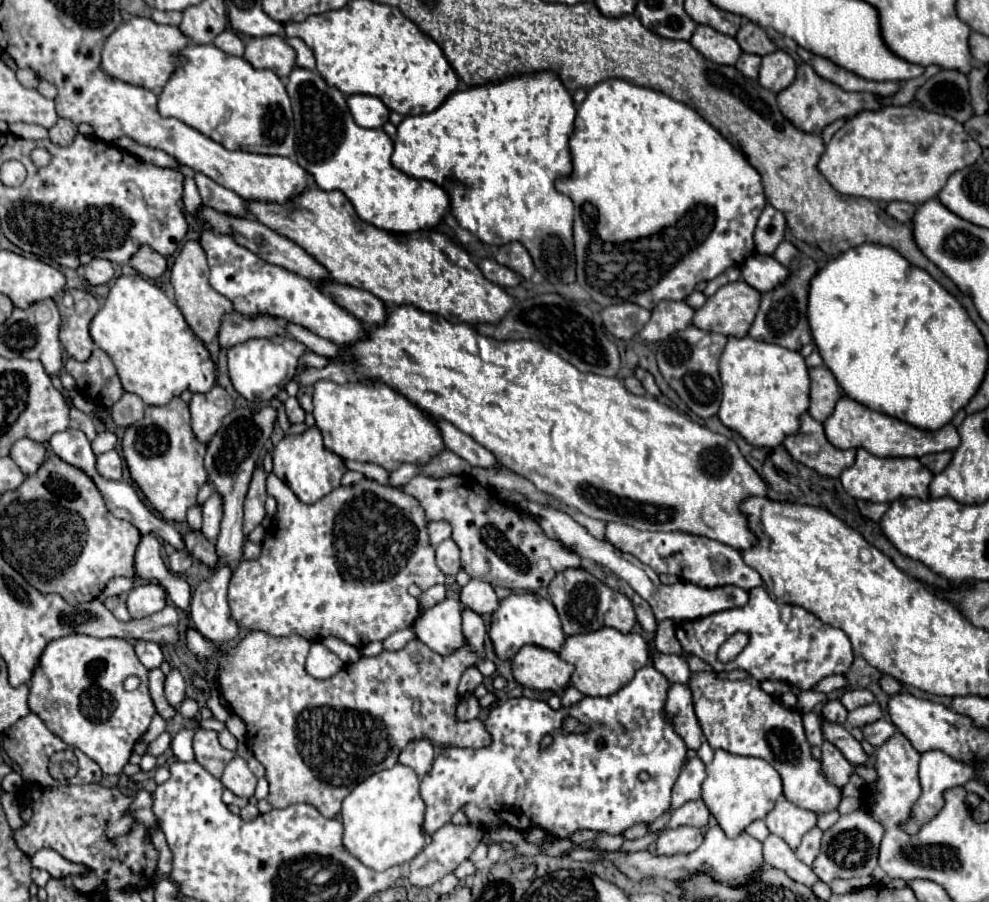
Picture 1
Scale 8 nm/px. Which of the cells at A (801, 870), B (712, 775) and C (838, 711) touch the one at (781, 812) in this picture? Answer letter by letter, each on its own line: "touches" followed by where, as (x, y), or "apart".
A: touches (783, 840)
B: touches (770, 809)
C: apart

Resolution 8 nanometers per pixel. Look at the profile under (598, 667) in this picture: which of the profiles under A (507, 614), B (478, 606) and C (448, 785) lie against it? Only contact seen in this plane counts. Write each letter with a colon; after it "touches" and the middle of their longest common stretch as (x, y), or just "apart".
A: touches (562, 645)
B: apart
C: touches (622, 687)

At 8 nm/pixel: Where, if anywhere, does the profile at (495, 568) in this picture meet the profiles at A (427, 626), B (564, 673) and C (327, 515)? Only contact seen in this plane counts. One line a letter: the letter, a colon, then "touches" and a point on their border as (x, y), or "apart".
A: apart
B: apart
C: touches (418, 502)

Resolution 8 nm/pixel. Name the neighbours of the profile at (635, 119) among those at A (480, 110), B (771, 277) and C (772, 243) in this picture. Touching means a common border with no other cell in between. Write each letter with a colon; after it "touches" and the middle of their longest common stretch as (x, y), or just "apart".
A: touches (567, 195)
B: touches (746, 257)
C: touches (755, 226)

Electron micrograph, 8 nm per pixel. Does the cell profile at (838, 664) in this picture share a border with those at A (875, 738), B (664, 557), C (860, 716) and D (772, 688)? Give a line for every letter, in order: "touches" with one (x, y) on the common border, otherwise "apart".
A: apart
B: touches (755, 587)
C: apart
D: touches (778, 680)

